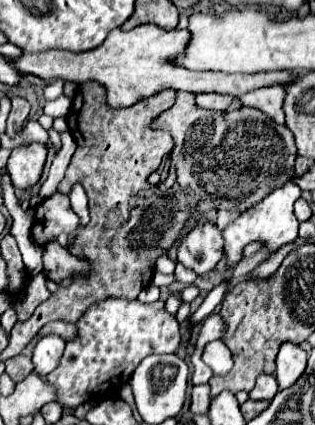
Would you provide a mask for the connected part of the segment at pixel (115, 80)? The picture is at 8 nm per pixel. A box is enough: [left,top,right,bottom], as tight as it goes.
[16,23,298,107]

